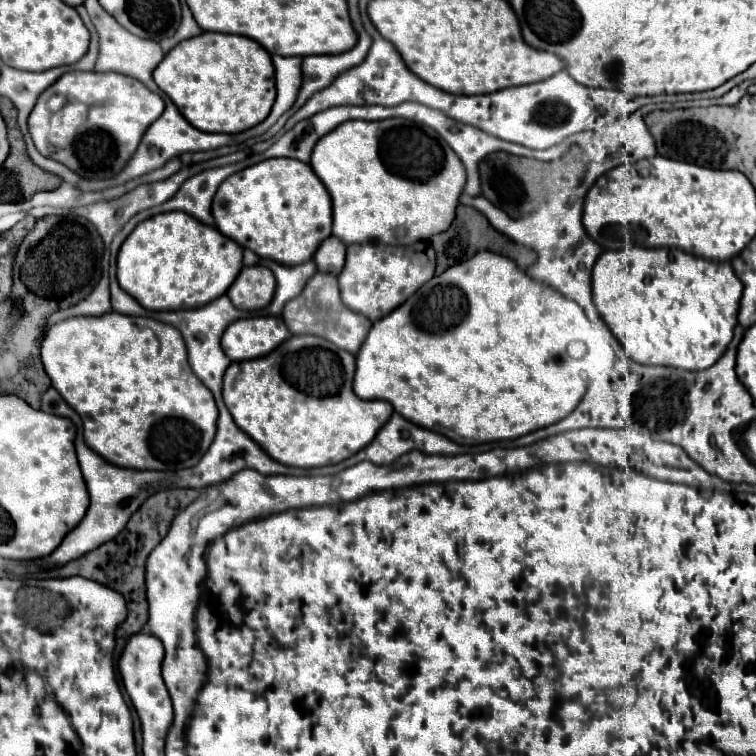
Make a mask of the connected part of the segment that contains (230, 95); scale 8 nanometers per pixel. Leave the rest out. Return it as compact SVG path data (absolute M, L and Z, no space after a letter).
M200 33L180 41L156 67L154 81L196 129L208 133L242 133L254 127L268 117L276 99L270 53L244 35Z

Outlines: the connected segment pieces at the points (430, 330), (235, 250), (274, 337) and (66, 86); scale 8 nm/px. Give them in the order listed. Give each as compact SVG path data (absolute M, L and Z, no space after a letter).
M480 251L472 259L446 269L438 277L432 277L404 305L400 305L388 317L382 317L380 321L376 321L372 325L364 345L360 347L360 351L356 355L354 393L364 401L372 401L372 399L388 401L406 421L410 421L418 427L424 427L428 431L432 429L434 433L440 433L460 445L478 445L478 443L490 443L490 441L502 441L502 439L516 439L530 431L552 425L552 423L564 419L568 413L572 413L572 409L580 403L580 399L584 397L586 387L588 387L584 362L593 362L592 368L596 370L598 357L594 357L594 353L596 353L594 349L596 349L594 347L594 327L592 327L592 321L586 317L582 305L576 305L572 299L556 293L548 285L534 281L512 259L492 253L492 251Z
M184 211L160 213L142 221L122 243L118 253L118 283L120 287L132 295L144 309L154 311L172 311L172 309L194 309L200 305L208 305L216 297L224 295L228 287L234 283L242 269L242 247L224 237L216 227L204 225L190 217Z
M248 317L234 321L222 335L222 349L230 361L264 357L290 337L282 317Z
M72 71L40 95L28 117L28 131L40 155L60 161L80 177L108 179L128 165L146 129L162 111L160 95L128 75Z

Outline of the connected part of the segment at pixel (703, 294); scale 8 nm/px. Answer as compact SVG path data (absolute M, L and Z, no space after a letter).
M626 245L618 251L604 251L592 271L592 295L594 295L594 303L598 303L598 313L602 315L602 319L606 321L606 325L610 327L610 331L620 339L620 343L626 347L628 355L642 365L664 365L664 367L676 367L676 369L686 369L686 371L702 371L712 367L722 353L726 351L728 343L734 337L734 327L738 325L736 315L738 315L738 307L740 307L740 297L742 297L742 281L736 277L732 265L720 263L720 261L708 261L702 257L696 257L692 253L684 253L682 249L646 249L646 247L636 247L636 245Z

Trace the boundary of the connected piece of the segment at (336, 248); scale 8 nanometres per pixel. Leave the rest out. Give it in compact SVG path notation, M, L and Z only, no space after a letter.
M328 237L318 247L314 261L318 265L318 271L340 275L340 269L344 269L346 263L346 245L338 237Z

